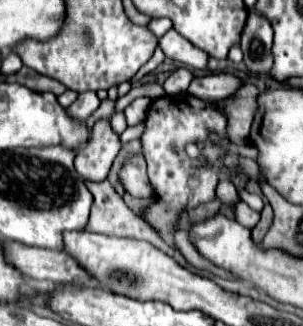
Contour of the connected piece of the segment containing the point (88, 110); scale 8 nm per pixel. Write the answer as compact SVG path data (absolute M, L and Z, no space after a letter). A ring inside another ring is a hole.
M83 91L79 93L79 97L75 99L75 103L71 107L67 107L67 113L79 121L85 121L97 107L99 107L99 97L95 91Z

